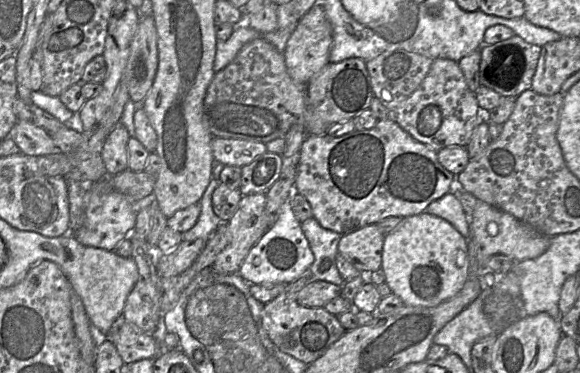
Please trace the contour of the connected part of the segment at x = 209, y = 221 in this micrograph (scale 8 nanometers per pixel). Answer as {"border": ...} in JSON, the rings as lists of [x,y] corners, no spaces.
{"border":[[[212,178],[207,186],[202,198],[199,201],[201,206],[200,215],[196,224],[186,232],[181,234],[182,240],[192,241],[196,239],[208,240],[212,233],[223,222],[213,211],[212,195],[215,188],[221,182],[216,178]]]}

